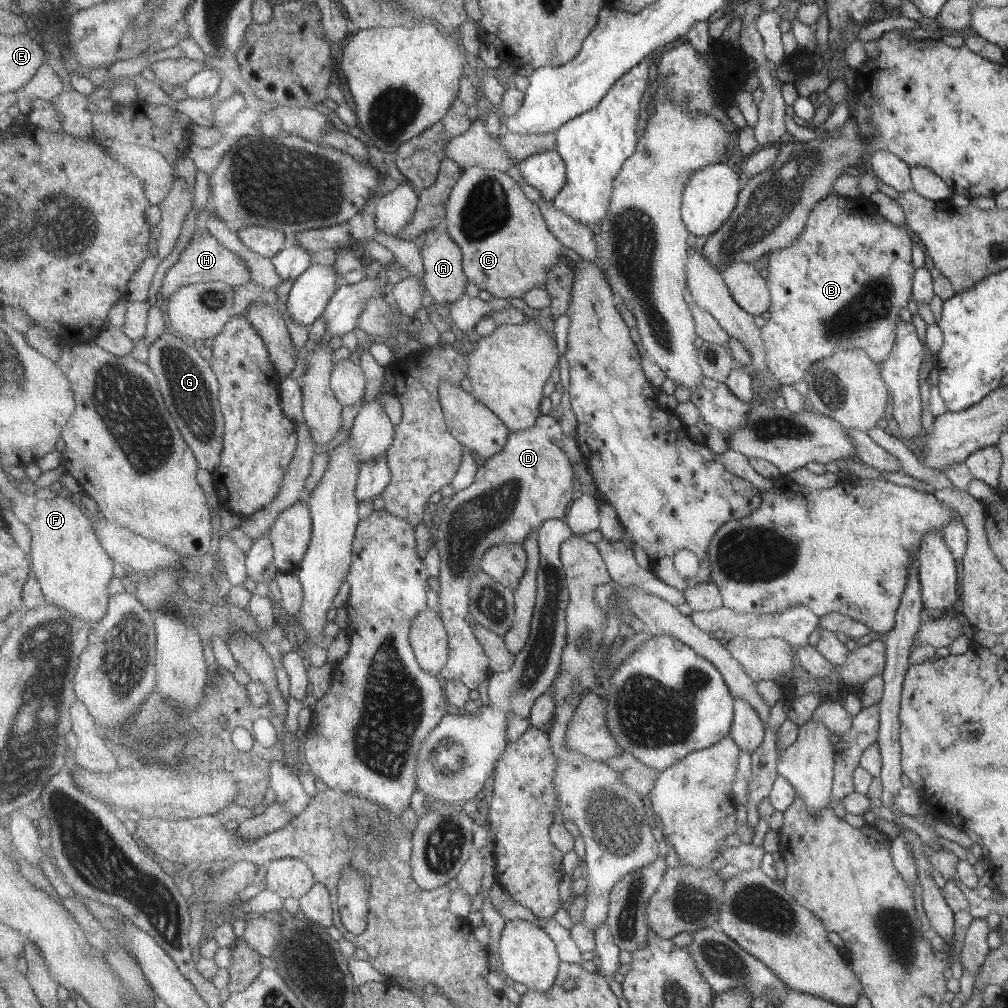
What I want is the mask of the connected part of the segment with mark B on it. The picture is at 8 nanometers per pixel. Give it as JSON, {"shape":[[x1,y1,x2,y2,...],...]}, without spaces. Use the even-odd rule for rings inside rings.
{"shape":[[830,193,811,208,811,212,807,214,803,232,797,236,797,240,793,240,791,246,773,250,773,252,769,252,766,255,768,274,765,286,767,286,769,292,769,308,767,308,767,312,769,312,770,316,763,328,759,330,759,334,761,334,761,340,763,340,761,344,765,346,765,366,771,372,773,380,777,380,779,386,789,385,791,382,797,382,797,380,803,381,805,372,815,362,821,362,821,360,829,358,837,350,853,350,853,348,861,350,877,366,879,362,885,360,885,356,893,348,895,322,897,322,897,318,900,318,900,313,906,309,909,300,912,299,911,286,914,272,913,266,910,264,910,242,912,239,913,236,910,232,899,228,899,226,893,226,883,216,880,216,867,197,859,195,856,198,846,198]]}

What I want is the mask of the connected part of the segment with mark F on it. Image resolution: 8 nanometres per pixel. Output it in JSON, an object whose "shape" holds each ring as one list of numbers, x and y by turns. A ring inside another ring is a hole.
{"shape":[[15,491,10,498,11,510,31,530,33,538,29,560,47,602,65,608,71,616,91,626,101,622,108,615,109,584,113,580,116,562,104,550,90,515,63,496,41,500]]}

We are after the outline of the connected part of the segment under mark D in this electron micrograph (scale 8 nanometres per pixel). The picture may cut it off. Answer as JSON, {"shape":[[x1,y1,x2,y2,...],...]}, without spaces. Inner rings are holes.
{"shape":[[541,416,539,420,537,420,537,424,533,426,533,428,529,428,529,430,525,430,525,432,517,432,517,434,510,434,507,447,501,454,497,454,497,456,493,456,491,460,483,463,483,466,479,468,477,475,475,476,475,482,469,486,466,490,456,492,452,499,446,504,446,508,442,513,442,517,437,521,439,528,437,529,436,539,434,541,434,546,437,548,440,555,440,571,438,574,439,579,439,610,440,615,442,616,442,620,444,621,445,627,448,630,448,638,450,643,450,652,449,652,449,661,448,664,441,670,441,679,443,682,446,681,459,681,463,682,467,688,471,691,479,690,479,686,485,682,485,679,488,681,491,677,491,669,490,669,490,661,488,658,488,653,484,650,484,646,481,645,479,638,477,638,475,630,473,630,473,616,471,615,471,610,469,610,469,592,471,592,471,578,479,572,481,566,483,564,483,560,485,558,485,554,493,548,493,546,497,546,497,544,524,544,525,540,527,540,527,536,531,534,531,532,538,532,538,530,545,524,545,522,549,520,565,520,568,515,568,510,571,508,573,500,573,490,578,487,576,476,573,470,573,466,571,465,571,460,568,460,567,456,565,456,565,452,561,448,559,448,558,442,565,439,563,436,563,430,561,430,561,426,559,426,559,422,553,419,551,416]]}

